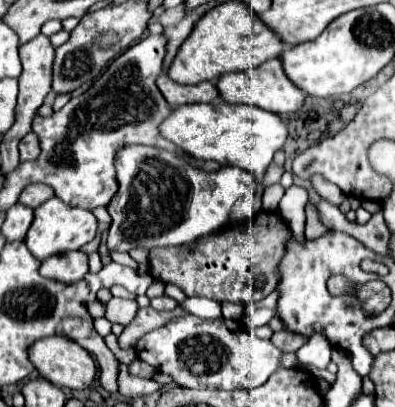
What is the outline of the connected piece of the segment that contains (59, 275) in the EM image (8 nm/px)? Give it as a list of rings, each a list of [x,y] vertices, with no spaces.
[[[82,251],[52,255],[42,261],[40,273],[60,283],[76,283],[88,273],[88,257]]]

